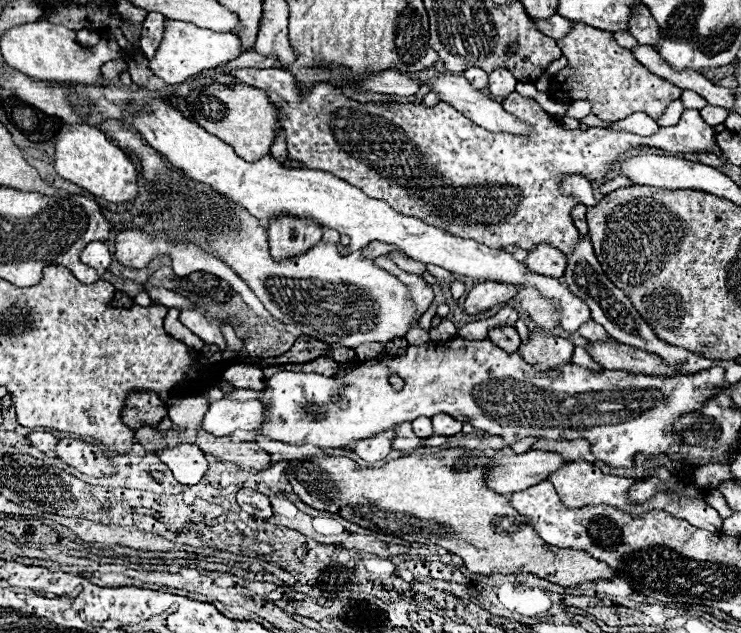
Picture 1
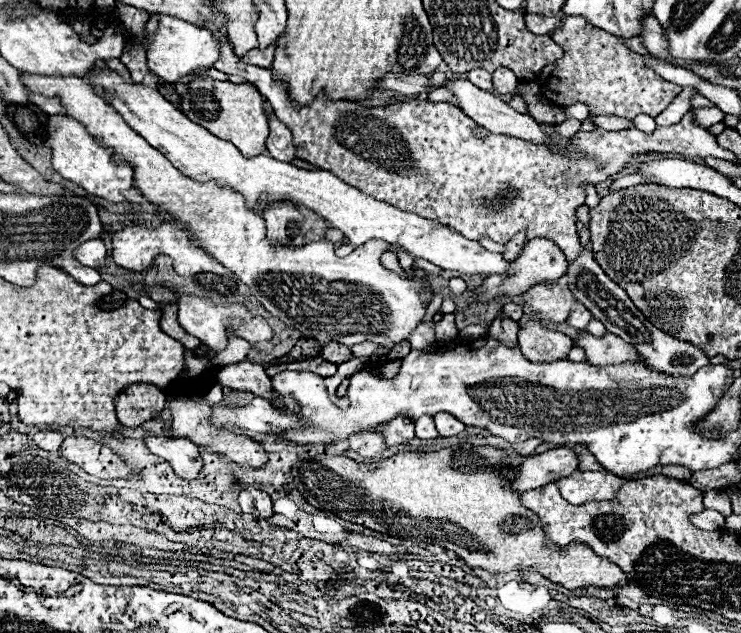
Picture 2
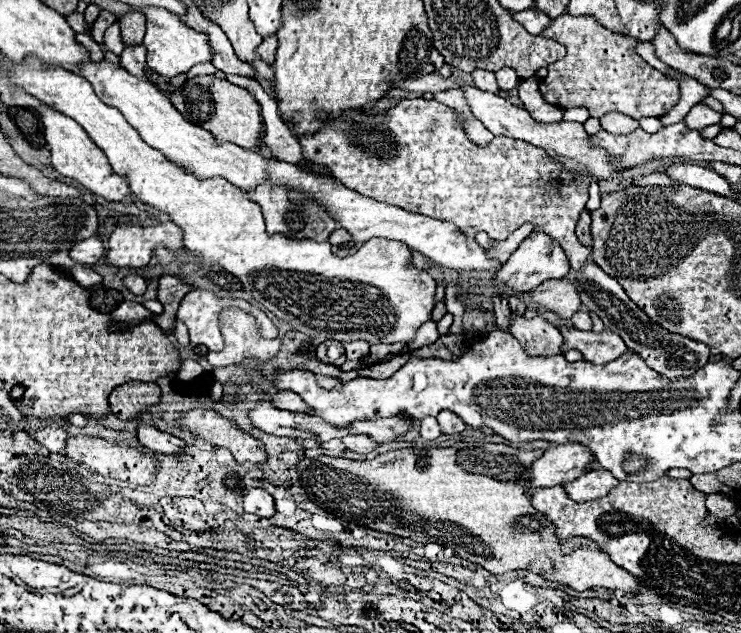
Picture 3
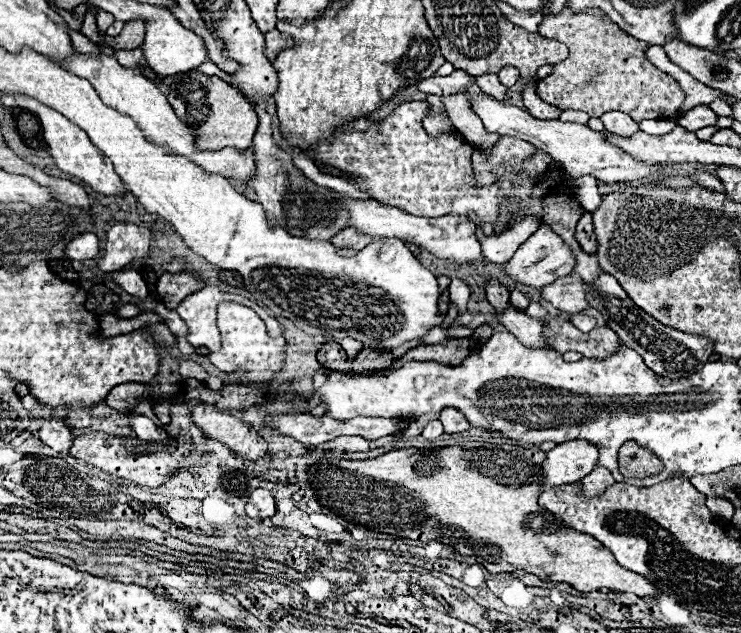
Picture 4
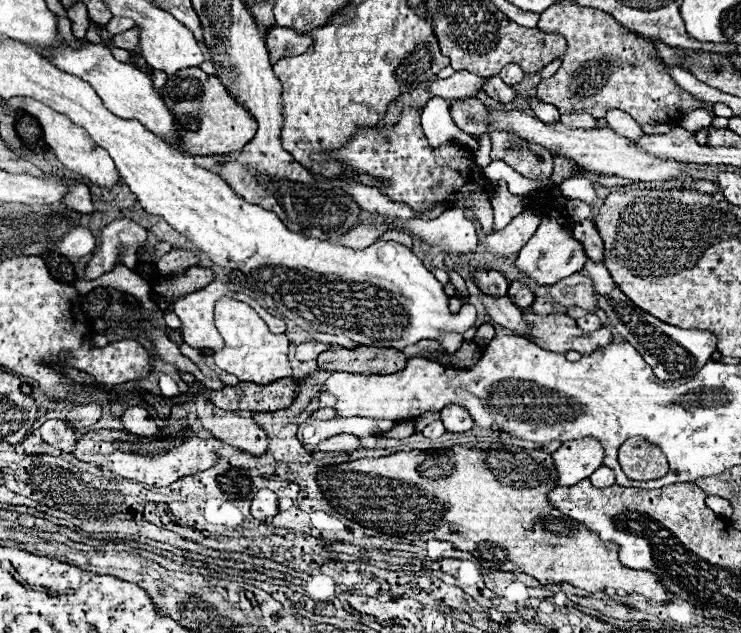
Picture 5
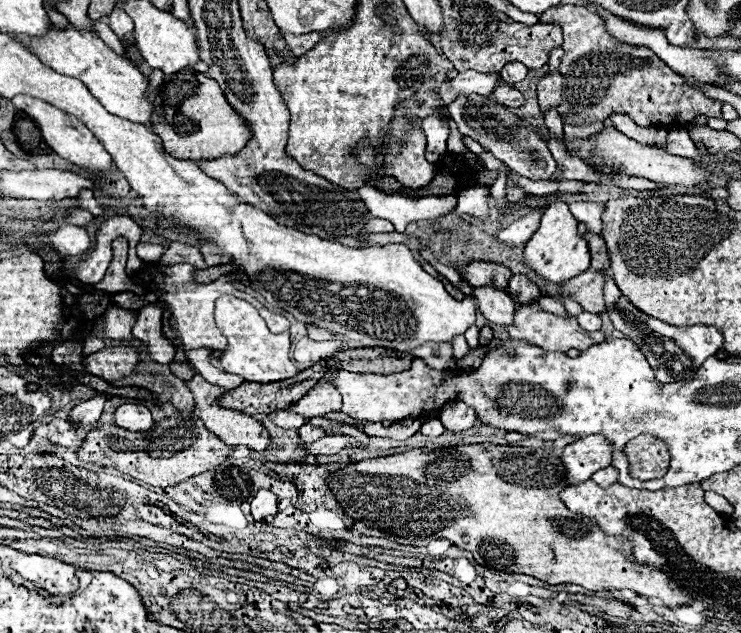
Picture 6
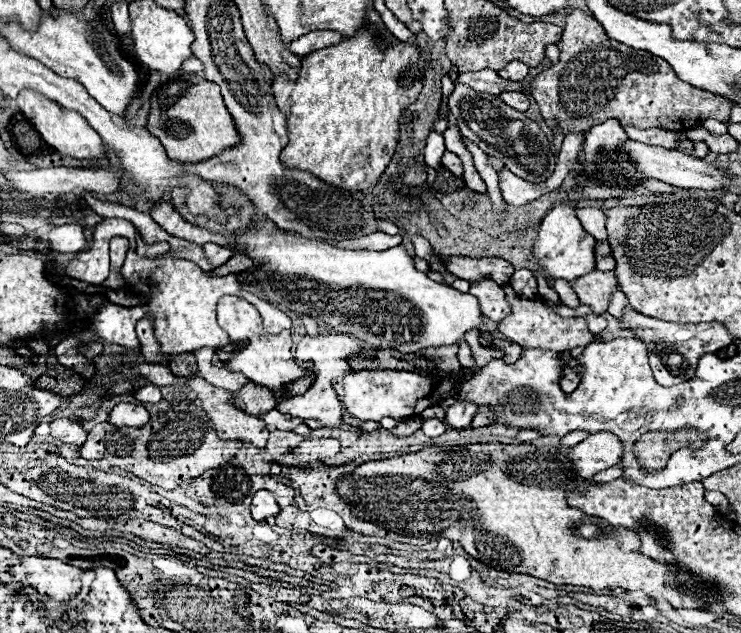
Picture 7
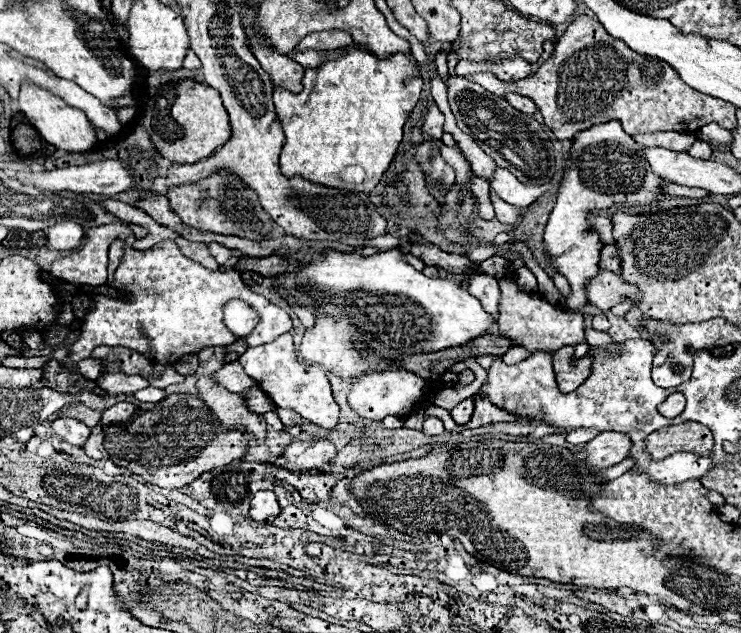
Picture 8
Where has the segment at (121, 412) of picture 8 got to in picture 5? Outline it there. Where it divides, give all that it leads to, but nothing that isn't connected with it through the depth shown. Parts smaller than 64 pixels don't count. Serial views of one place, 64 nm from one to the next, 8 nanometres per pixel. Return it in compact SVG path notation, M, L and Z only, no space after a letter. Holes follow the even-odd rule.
M132 406L128 410L122 412L122 422L126 426L126 430L130 434L136 434L136 436L158 436L160 434L160 428L154 424L154 420L148 416L148 412L140 406Z

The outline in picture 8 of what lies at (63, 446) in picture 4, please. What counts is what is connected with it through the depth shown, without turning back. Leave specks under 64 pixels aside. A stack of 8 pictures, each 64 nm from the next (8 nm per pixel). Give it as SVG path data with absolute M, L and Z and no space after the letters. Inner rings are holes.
M58 418L52 422L52 432L72 446L84 446L90 436L90 428L74 418Z

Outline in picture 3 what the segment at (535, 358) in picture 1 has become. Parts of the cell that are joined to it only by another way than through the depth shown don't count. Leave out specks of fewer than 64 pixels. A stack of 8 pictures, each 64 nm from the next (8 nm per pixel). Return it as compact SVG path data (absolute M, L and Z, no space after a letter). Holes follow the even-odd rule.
M512 316L512 336L522 344L528 356L556 356L562 354L564 336L542 318L516 318Z

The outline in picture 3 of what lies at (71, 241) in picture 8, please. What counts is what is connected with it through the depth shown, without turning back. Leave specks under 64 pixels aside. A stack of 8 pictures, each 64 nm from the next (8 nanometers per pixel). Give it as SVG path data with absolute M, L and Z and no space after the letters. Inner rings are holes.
M90 236L88 240L82 240L80 244L76 244L70 250L70 256L80 264L92 266L104 258L104 244L98 236Z

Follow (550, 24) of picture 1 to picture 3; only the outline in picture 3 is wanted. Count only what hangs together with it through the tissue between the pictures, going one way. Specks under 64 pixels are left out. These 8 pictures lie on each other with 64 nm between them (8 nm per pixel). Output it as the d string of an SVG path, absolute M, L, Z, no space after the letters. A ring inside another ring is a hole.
M524 10L524 12L510 12L514 16L514 20L518 20L530 34L542 34L544 28L548 28L552 24L552 18L544 16L542 12L536 10Z

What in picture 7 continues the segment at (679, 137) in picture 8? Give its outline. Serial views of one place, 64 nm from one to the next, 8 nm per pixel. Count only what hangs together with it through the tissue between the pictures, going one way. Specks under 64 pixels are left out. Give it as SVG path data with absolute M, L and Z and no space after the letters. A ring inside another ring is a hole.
M622 126L630 140L640 140L644 144L652 146L664 146L664 148L676 148L676 132L672 130L660 130L660 128L648 128L640 130L634 126Z

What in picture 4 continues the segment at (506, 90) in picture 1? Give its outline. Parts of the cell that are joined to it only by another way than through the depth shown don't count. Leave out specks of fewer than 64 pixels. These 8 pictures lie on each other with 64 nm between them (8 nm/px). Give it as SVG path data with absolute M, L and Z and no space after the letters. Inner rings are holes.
M512 66L502 68L502 70L498 72L498 76L500 76L500 84L506 86L506 88L512 88L512 86L518 82L518 78L520 78L520 74L516 72L516 68L512 68Z

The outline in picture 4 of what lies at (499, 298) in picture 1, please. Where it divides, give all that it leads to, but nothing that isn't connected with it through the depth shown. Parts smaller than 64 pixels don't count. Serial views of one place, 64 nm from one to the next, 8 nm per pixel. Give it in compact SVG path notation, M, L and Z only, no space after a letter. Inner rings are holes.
M540 226L518 250L516 254L510 258L510 262L506 262L506 276L510 280L514 280L516 284L524 284L524 286L532 286L532 288L542 288L544 284L550 284L556 278L568 276L574 270L574 260L572 260L572 252L570 248L560 240L560 236L556 236L552 230Z

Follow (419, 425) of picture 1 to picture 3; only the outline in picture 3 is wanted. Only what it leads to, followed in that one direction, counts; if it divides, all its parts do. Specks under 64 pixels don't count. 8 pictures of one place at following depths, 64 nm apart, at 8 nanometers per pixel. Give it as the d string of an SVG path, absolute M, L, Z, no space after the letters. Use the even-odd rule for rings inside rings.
M426 416L420 422L420 438L424 440L436 440L440 436L440 426L436 424L434 416Z

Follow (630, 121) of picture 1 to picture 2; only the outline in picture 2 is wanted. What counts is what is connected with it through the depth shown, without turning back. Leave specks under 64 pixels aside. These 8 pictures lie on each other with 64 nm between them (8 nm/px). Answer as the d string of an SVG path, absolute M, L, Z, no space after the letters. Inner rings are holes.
M640 114L640 116L636 116L636 118L632 120L632 128L642 130L644 134L652 134L652 132L656 130L656 122L654 122L654 118L650 118L650 116L646 116L646 114Z

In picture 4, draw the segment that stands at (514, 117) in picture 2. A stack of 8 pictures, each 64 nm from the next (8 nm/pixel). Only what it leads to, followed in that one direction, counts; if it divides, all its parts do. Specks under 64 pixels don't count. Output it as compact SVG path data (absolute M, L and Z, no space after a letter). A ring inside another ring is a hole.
M478 94L478 96L472 96L470 100L472 100L472 108L476 116L484 122L488 132L500 134L500 136L514 136L534 144L536 148L550 154L552 160L560 162L568 178L580 178L580 176L592 174L596 180L612 184L612 182L630 182L638 178L652 178L658 172L658 164L648 166L644 162L632 160L632 156L620 152L618 148L612 148L612 144L604 140L604 132L592 132L584 124L562 122L562 120L536 120L526 110L518 106L508 106L504 104L504 100L496 100L488 94Z

